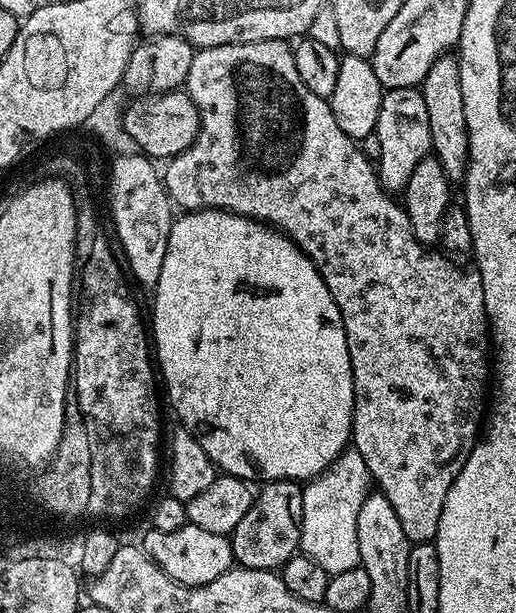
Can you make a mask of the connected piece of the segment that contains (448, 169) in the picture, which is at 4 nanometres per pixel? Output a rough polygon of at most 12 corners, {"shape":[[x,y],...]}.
{"shape":[[448,53],[419,89],[432,157],[450,183],[469,167],[459,64]]}

